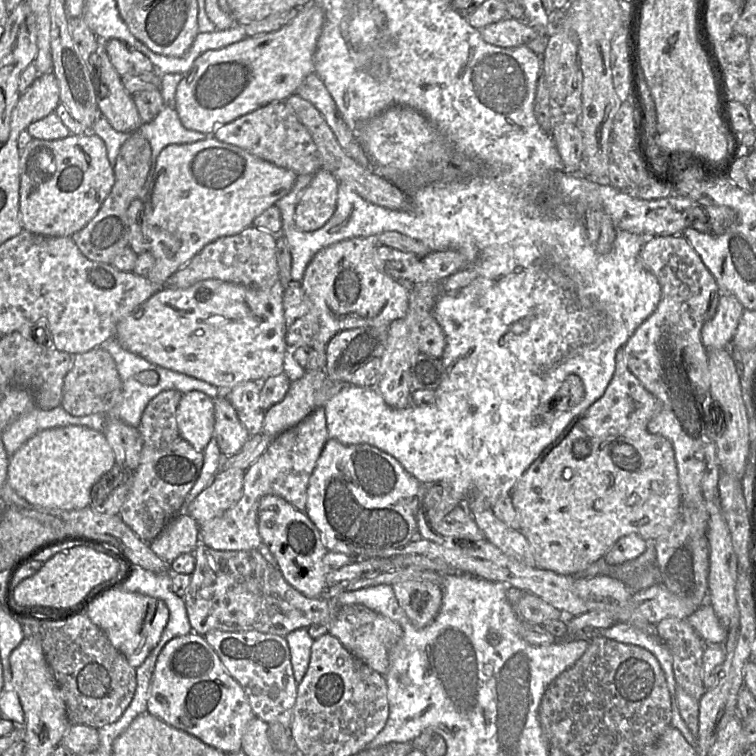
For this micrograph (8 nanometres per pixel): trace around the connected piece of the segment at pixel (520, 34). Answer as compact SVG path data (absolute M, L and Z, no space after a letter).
M507 17L478 30L487 43L503 48L526 45L539 34L537 29L525 21L512 17Z

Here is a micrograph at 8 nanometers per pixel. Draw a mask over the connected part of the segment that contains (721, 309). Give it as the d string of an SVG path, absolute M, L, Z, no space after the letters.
M721 294L715 315L701 329L701 340L708 351L729 349L744 310L735 296Z

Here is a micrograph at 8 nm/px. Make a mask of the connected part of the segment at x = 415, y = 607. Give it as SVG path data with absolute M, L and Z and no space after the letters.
M409 580L392 585L400 608L416 628L426 627L438 614L442 591L438 583Z

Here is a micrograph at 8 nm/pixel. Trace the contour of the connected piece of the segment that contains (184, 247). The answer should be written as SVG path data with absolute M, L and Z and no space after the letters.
M214 137L163 148L143 200L148 252L155 259L146 278L162 285L207 244L251 226L257 216L291 191L297 177L291 170Z

